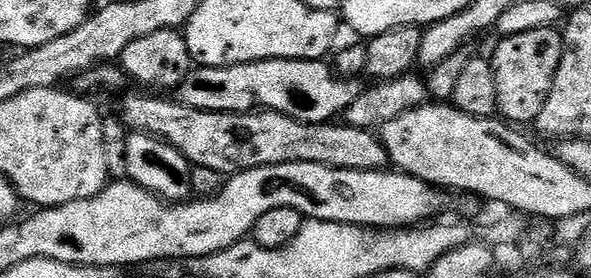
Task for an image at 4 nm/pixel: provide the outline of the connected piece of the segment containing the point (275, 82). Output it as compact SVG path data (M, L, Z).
M258 60L224 68L196 67L183 79L177 89L180 104L193 110L206 112L254 112L260 108L268 112L280 112L306 124L329 124L342 117L353 106L357 94L365 87L362 79L346 80L336 74L334 67L323 60Z

